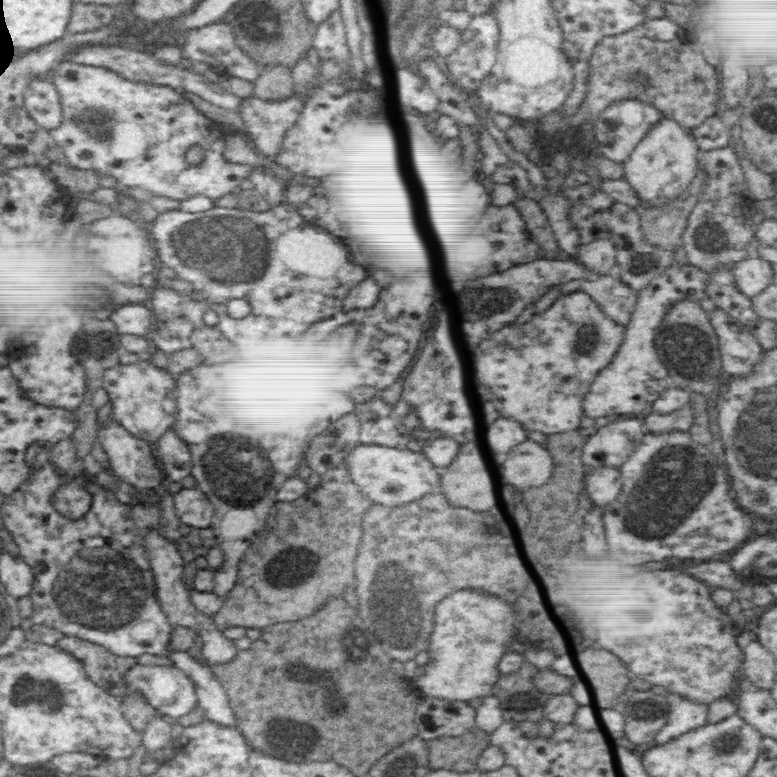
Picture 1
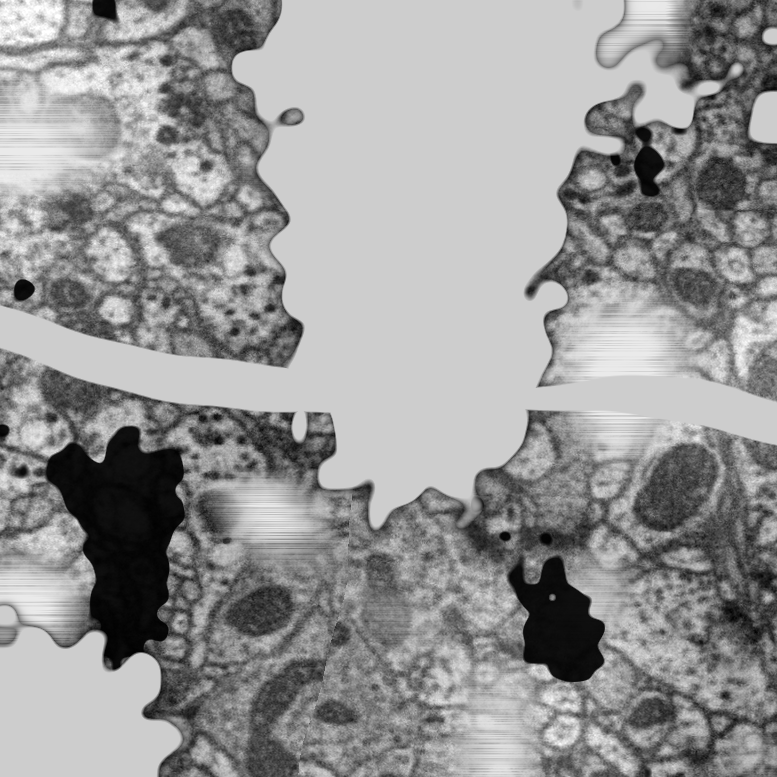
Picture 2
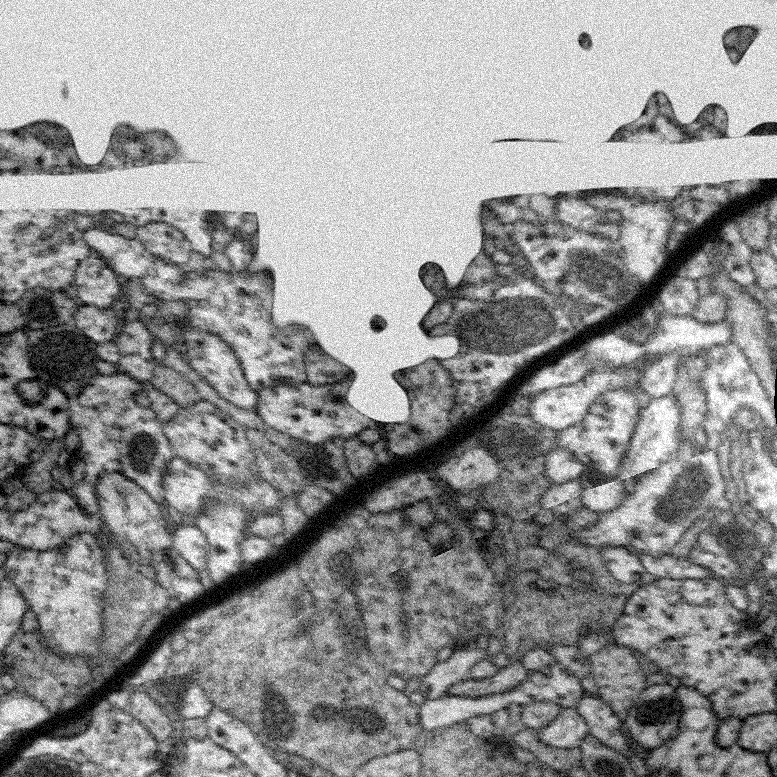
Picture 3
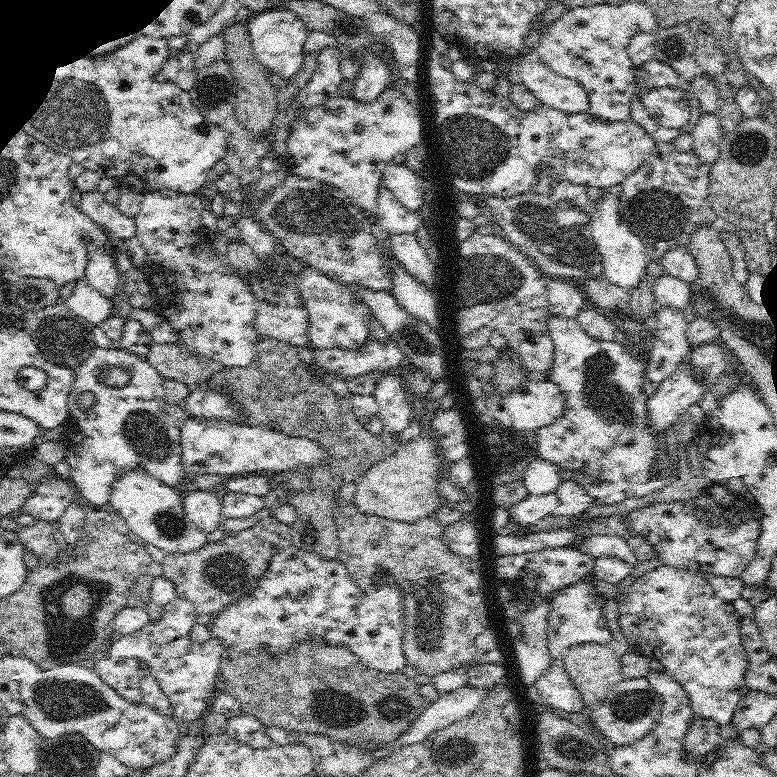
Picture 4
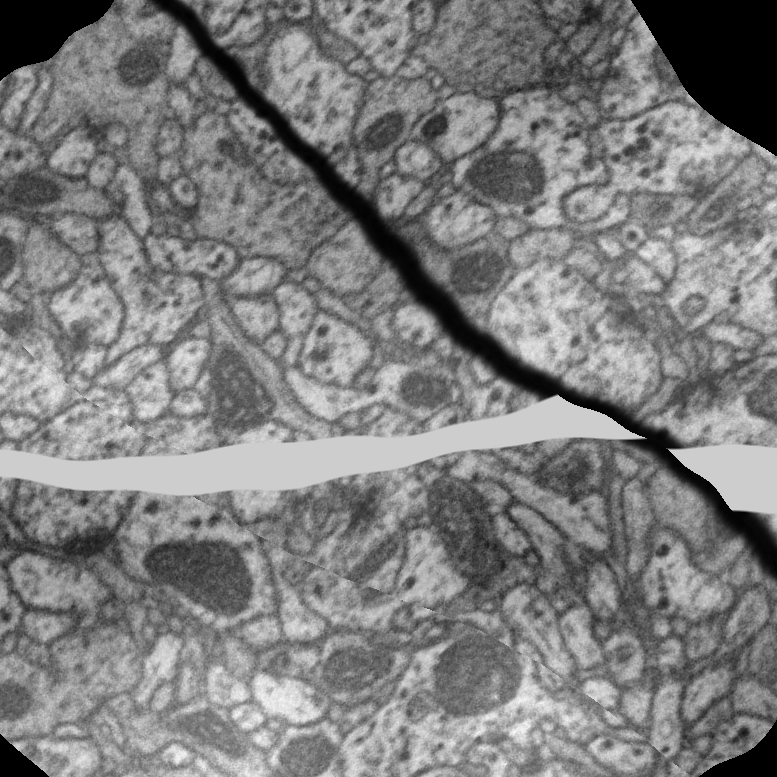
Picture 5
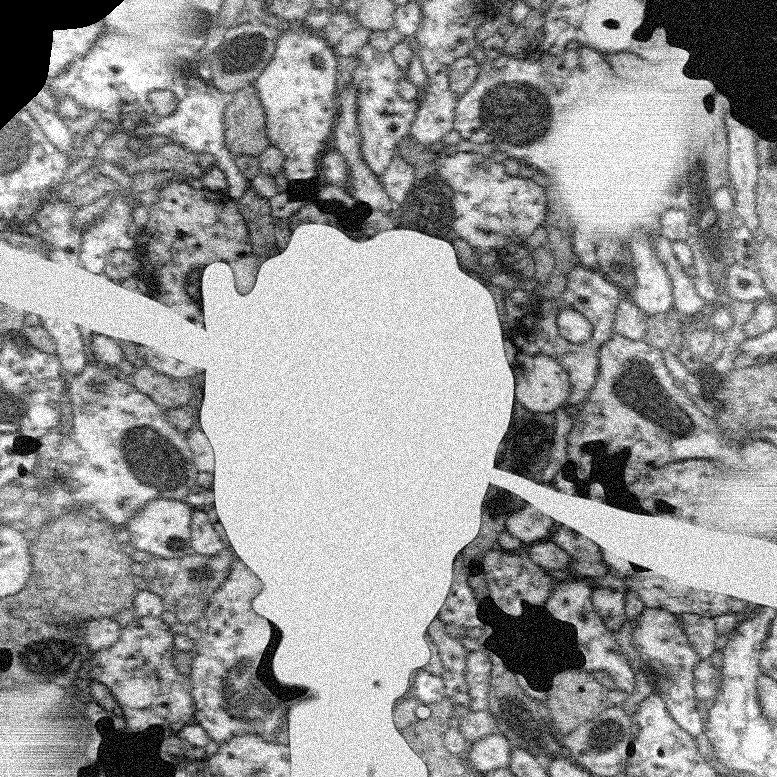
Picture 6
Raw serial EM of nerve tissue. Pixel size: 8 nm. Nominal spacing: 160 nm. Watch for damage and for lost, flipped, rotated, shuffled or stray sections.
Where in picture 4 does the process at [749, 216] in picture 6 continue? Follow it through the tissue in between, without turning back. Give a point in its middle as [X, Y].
[707, 134]

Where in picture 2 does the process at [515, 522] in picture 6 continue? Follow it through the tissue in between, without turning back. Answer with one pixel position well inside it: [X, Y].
[608, 482]

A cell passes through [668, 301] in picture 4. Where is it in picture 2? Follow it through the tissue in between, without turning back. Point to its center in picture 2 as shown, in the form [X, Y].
[734, 262]

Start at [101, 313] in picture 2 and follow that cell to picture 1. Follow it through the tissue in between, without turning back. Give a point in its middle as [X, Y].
[135, 320]

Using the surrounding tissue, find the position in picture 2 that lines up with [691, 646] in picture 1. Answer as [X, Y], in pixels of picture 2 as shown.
[706, 647]

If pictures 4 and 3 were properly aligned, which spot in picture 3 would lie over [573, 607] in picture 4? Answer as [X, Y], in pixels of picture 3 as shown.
[590, 611]

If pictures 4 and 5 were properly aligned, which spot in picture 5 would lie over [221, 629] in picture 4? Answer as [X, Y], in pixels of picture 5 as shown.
[337, 91]

